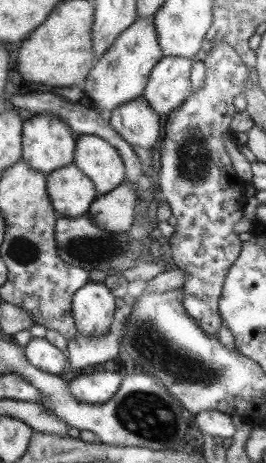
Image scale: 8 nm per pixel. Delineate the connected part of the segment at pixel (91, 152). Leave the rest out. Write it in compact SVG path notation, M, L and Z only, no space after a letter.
M77 136L74 147L72 163L93 182L97 197L124 180L124 164L117 150L99 136Z

